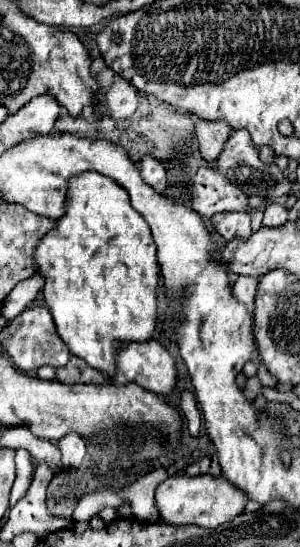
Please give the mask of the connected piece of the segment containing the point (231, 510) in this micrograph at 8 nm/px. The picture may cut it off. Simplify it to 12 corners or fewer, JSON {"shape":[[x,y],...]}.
{"shape":[[172,475],[156,489],[170,525],[220,527],[248,495],[222,475]]}

